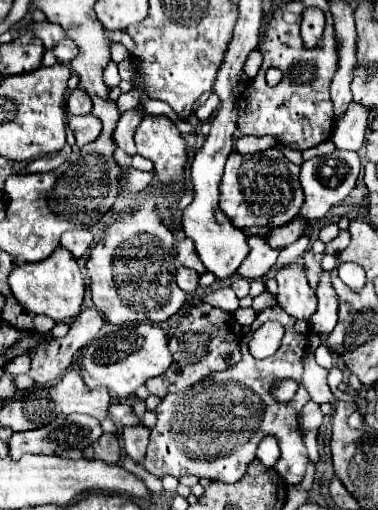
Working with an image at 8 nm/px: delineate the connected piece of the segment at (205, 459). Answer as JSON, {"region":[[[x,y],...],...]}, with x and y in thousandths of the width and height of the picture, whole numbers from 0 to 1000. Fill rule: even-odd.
{"region":[[[741,600],[693,608],[683,624],[667,631],[667,647],[651,659],[640,659],[640,706],[624,718],[593,729],[556,733],[524,753],[524,765],[487,765],[429,780],[429,788],[413,800],[418,827],[397,851],[397,875],[370,914],[418,937],[439,929],[460,937],[513,929],[524,937],[614,949],[651,929],[656,910],[677,898],[677,878],[688,863],[698,855],[725,855],[741,875],[741,898],[725,910],[725,918],[757,949],[794,945],[815,914],[799,843],[788,839],[788,812],[799,796],[820,784],[820,773],[794,749],[799,698],[810,690],[815,655],[815,631],[762,620]],[[709,627],[735,627],[757,643],[757,655],[746,678],[725,698],[677,706],[656,690],[656,671],[672,647]],[[746,741],[772,741],[788,749],[788,769],[762,792],[730,788],[714,769],[720,753]]]}

